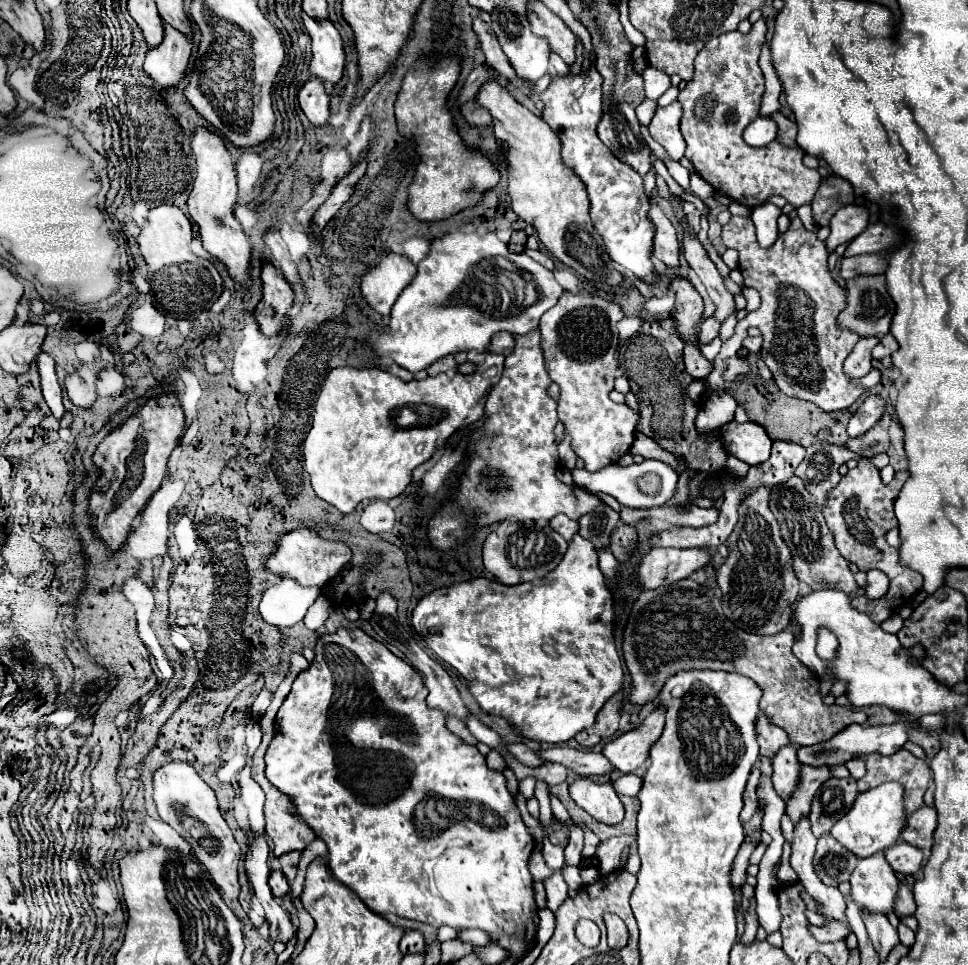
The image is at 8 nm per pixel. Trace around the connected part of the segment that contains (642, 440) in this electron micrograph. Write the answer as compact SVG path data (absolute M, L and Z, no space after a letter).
M636 432L636 440L634 440L634 444L632 444L632 448L630 448L630 454L640 454L640 456L644 456L644 458L656 458L656 460L664 460L664 462L668 462L668 464L672 464L674 468L676 468L676 472L684 472L684 466L682 466L682 462L678 462L670 452L666 452L666 450L662 450L652 438L648 438L648 436L644 436L644 434L640 434L640 432Z

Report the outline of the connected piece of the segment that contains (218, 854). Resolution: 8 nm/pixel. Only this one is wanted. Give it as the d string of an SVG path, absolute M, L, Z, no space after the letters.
M172 760L160 766L152 776L152 786L152 800L160 818L168 822L182 838L188 840L196 858L204 864L204 868L210 872L212 880L222 888L226 898L236 900L240 894L238 864L242 852L232 836L232 830L228 828L218 810L214 790L196 774L196 770L188 762L182 760Z

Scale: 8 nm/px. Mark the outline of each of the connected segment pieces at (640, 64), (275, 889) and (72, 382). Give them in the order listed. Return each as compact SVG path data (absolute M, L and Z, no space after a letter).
M641 46L634 47L631 56L634 70L641 75L649 65L646 58L644 47Z
M274 870L274 872L270 874L268 884L270 884L274 896L284 896L284 894L290 892L290 886L288 886L288 882L286 882L286 878L284 878L284 874L282 874L280 870Z
M100 346L100 356L90 362L90 364L82 364L76 368L74 374L68 374L64 380L64 388L68 392L68 398L76 404L76 406L92 406L92 402L96 400L96 390L94 390L94 380L96 374L106 366L110 356L110 350L106 346Z

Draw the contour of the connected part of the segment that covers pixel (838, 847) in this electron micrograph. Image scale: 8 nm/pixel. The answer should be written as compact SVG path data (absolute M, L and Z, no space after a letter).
M830 834L818 838L814 854L814 870L826 886L838 888L840 882L850 880L856 862L858 858L852 852L848 852L842 844L838 844Z

